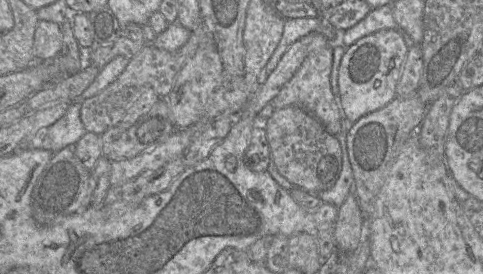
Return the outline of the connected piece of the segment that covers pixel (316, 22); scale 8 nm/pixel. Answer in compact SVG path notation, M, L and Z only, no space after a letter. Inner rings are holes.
M321 17L289 18L285 20L285 26L281 40L260 75L262 85L270 73L276 68L282 56L289 47L300 38L311 32L328 29L325 19Z

